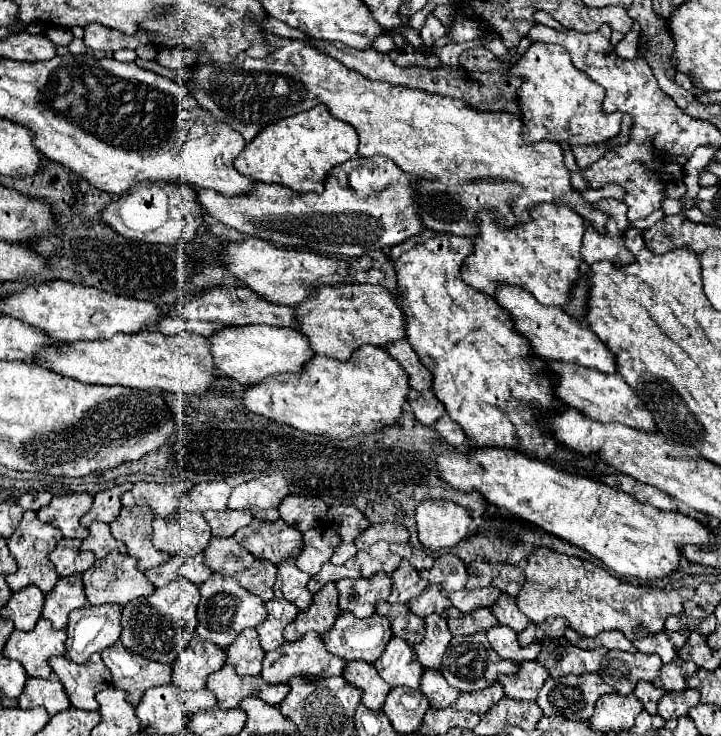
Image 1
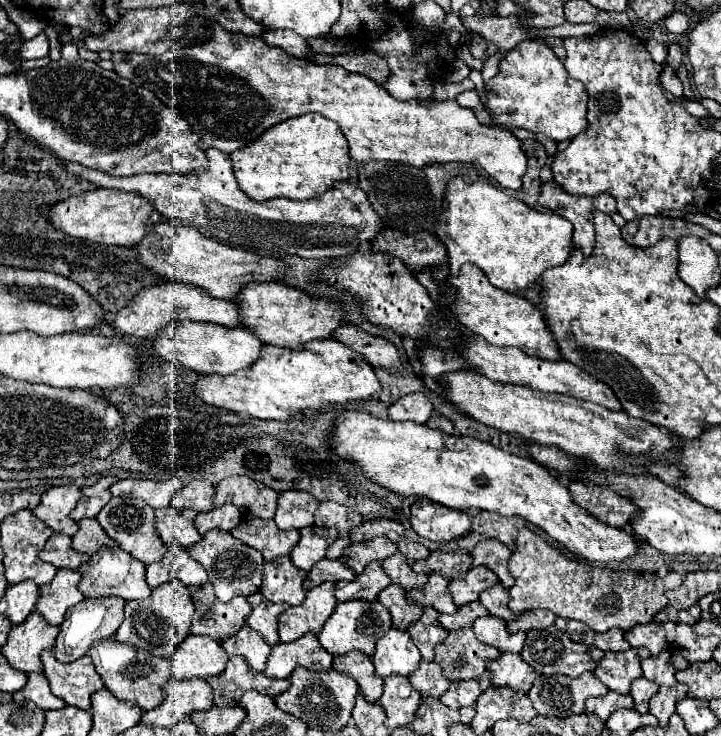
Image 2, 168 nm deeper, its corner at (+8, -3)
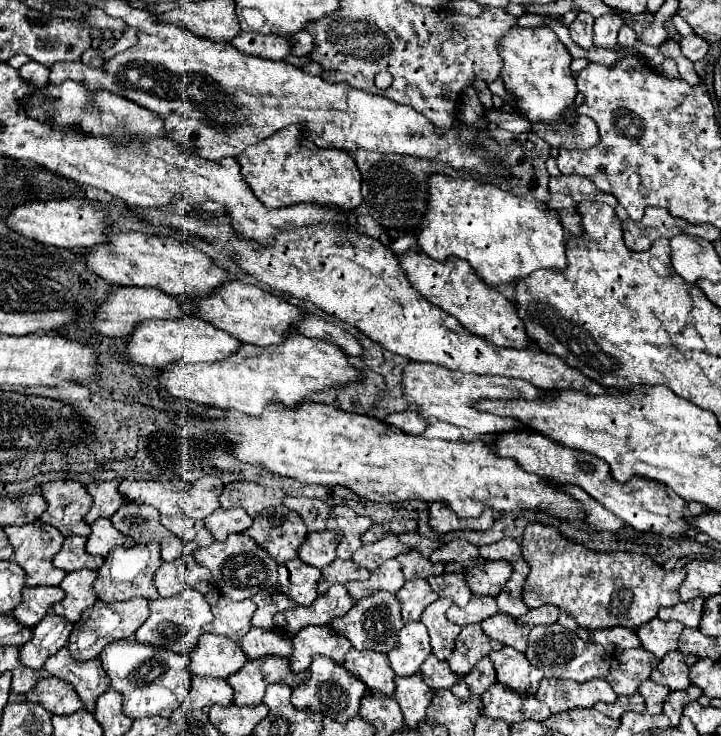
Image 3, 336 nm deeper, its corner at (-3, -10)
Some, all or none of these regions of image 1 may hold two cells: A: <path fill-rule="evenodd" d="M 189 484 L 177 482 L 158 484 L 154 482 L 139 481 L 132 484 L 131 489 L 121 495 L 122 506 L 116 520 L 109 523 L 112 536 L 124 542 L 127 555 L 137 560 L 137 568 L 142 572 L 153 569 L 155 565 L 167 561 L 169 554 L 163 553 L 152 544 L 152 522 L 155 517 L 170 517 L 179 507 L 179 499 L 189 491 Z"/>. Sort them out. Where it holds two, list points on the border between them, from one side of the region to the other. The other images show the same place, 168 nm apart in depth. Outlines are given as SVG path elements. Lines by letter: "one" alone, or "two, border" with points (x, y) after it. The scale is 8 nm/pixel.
A: two, border (123, 506), (131, 504), (146, 506), (152, 510), (155, 516)

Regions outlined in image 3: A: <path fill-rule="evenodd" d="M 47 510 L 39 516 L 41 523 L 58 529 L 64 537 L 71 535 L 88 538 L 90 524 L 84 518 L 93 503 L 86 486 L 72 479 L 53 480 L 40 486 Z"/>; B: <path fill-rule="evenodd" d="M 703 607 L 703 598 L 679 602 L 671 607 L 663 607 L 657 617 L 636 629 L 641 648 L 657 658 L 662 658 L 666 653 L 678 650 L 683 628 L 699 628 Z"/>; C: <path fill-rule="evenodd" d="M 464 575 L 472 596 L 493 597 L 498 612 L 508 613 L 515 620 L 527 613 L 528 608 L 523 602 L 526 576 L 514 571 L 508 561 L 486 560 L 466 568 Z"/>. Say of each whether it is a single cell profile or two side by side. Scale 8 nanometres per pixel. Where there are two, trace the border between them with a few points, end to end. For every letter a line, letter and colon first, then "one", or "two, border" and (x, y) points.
A: one
B: two, border (658, 615), (663, 620), (675, 620), (684, 626)
C: two, border (514, 571), (504, 585), (494, 598)

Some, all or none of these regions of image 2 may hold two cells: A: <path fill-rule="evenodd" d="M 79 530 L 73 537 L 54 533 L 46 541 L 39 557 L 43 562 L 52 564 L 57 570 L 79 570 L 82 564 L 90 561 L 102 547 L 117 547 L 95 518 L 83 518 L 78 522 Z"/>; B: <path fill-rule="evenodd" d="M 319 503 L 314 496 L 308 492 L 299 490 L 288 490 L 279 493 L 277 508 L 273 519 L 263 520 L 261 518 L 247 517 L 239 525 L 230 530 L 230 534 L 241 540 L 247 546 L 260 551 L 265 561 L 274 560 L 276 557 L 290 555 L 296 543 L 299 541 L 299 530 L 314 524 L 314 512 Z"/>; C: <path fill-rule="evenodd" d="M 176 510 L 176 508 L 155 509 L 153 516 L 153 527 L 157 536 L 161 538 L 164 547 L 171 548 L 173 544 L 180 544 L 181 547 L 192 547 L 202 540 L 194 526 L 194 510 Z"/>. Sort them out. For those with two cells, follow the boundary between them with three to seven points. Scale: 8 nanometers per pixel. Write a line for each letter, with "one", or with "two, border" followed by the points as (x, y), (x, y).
A: two, border (71, 537), (70, 545), (74, 549), (91, 556)
B: two, border (273, 518), (274, 523), (281, 529), (293, 528), (298, 531)
C: one

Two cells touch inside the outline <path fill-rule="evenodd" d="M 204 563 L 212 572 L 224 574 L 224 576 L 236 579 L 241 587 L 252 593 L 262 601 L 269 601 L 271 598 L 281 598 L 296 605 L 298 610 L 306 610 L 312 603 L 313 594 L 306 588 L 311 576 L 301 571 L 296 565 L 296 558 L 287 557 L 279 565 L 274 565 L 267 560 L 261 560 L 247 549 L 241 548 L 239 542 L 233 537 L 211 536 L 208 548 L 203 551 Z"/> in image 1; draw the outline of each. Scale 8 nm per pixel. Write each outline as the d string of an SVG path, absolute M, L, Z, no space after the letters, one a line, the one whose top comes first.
M211 536L203 555L204 563L212 572L236 579L241 587L262 601L273 598L272 586L276 582L277 565L261 560L247 549L241 548L234 536Z
M287 557L277 566L276 582L272 586L273 598L281 598L306 610L312 603L313 594L306 588L311 576L296 565L296 558Z

